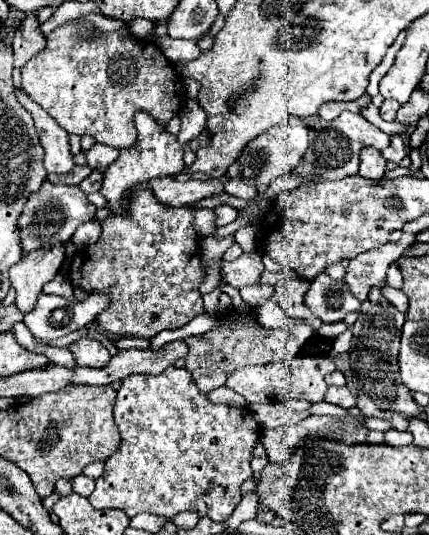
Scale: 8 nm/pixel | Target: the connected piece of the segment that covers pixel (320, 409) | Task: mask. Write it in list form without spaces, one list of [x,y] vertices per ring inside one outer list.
[[[322,401],[319,403],[315,403],[311,406],[311,411],[313,415],[331,415],[331,416],[339,416],[346,417],[352,415],[349,413],[347,409],[344,409],[340,406],[332,405],[327,403],[326,401]]]

